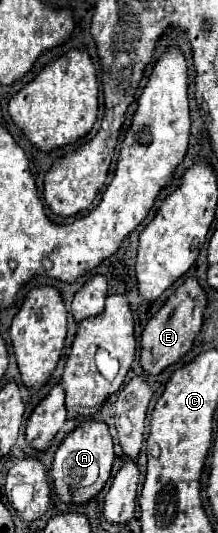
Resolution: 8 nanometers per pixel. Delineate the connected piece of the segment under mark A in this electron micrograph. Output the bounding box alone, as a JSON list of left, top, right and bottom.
[51,420,115,504]

